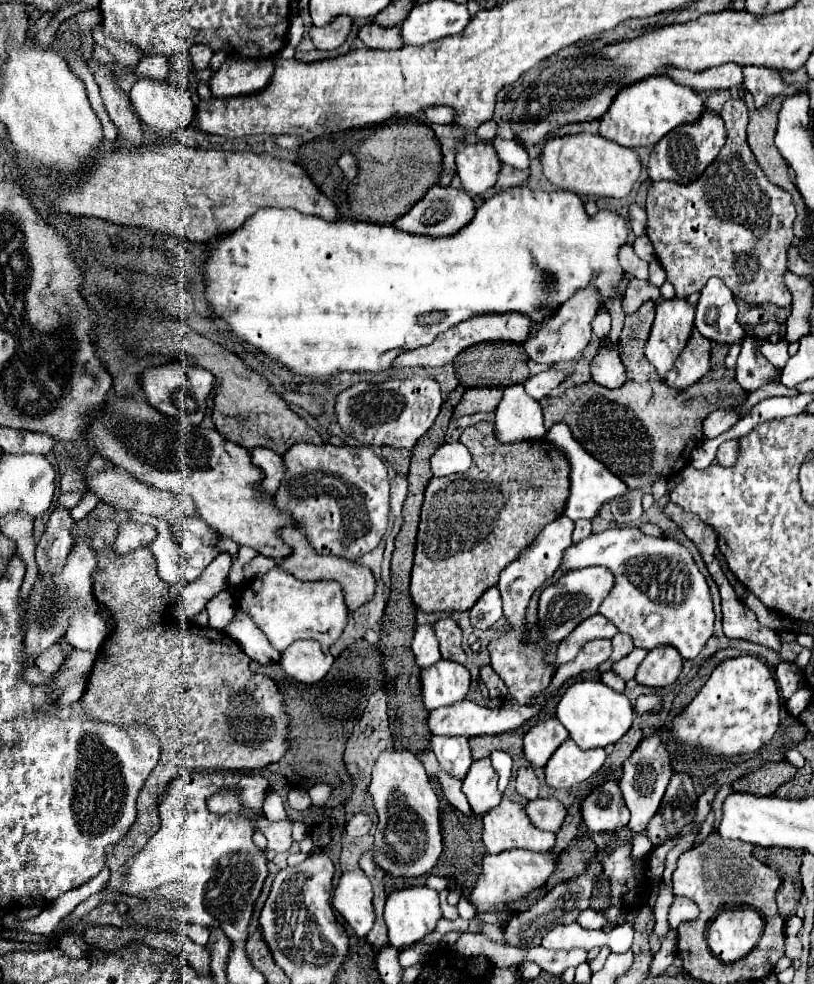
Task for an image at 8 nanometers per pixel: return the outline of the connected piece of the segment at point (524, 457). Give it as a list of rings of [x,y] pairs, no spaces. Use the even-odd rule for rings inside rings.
[[[480,421],[464,429],[460,441],[472,455],[472,467],[450,477],[434,477],[422,505],[418,545],[412,569],[410,595],[426,613],[434,611],[468,611],[480,595],[498,583],[500,571],[532,545],[538,533],[564,513],[570,495],[570,465],[566,455],[552,447],[548,439],[530,439],[520,443],[502,443],[494,433],[492,421]]]

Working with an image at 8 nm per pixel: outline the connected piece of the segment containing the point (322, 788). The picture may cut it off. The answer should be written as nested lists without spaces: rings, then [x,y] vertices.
[[[316,783],[308,793],[310,793],[310,797],[312,797],[312,805],[322,807],[322,805],[330,799],[330,795],[332,795],[332,787],[326,785],[326,783]]]

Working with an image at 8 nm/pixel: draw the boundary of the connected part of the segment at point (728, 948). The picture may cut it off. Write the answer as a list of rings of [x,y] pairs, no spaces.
[[[752,907],[722,909],[710,923],[706,939],[712,953],[724,961],[734,963],[746,957],[762,935],[762,919]]]

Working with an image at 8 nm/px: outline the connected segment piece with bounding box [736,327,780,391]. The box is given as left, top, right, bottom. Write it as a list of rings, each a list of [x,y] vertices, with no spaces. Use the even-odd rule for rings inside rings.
[[[744,327],[744,343],[736,363],[736,381],[746,391],[756,391],[766,383],[780,383],[780,369],[776,369],[762,353],[758,335],[750,327]]]

